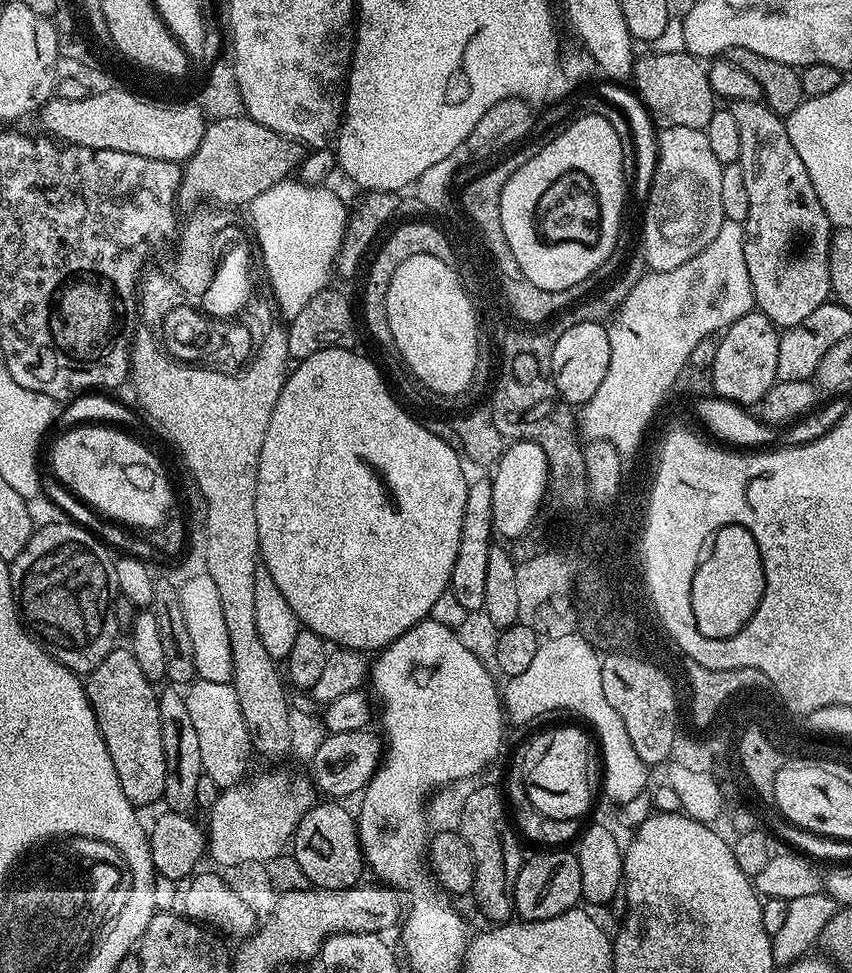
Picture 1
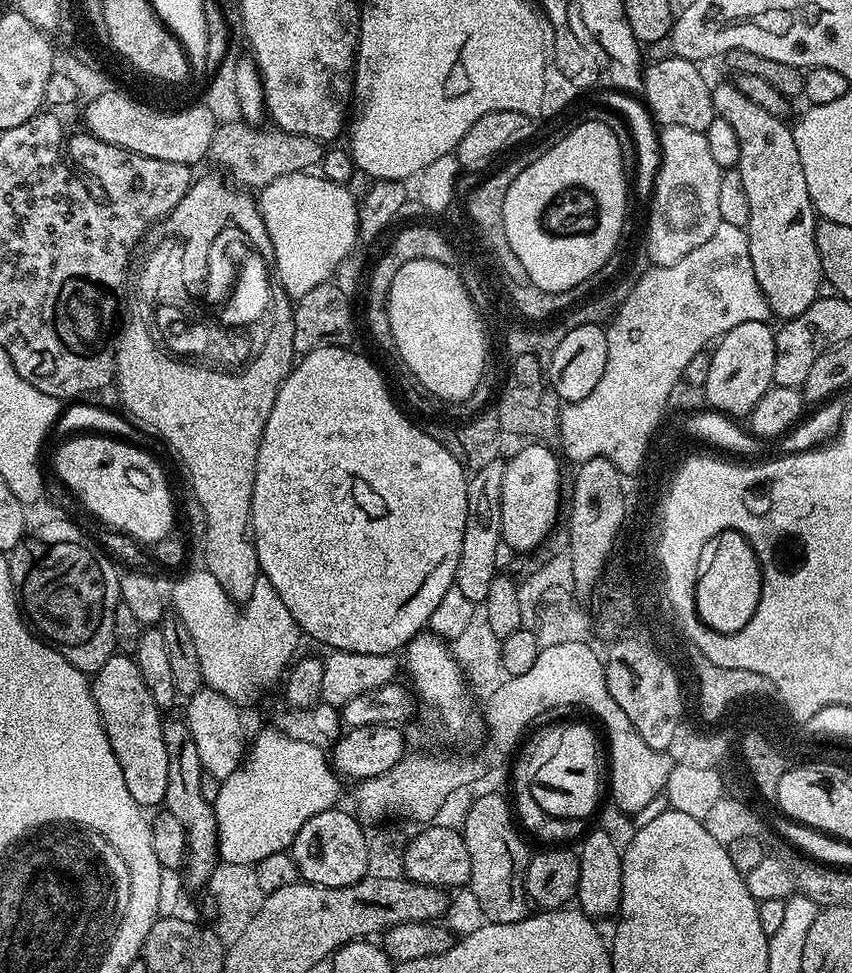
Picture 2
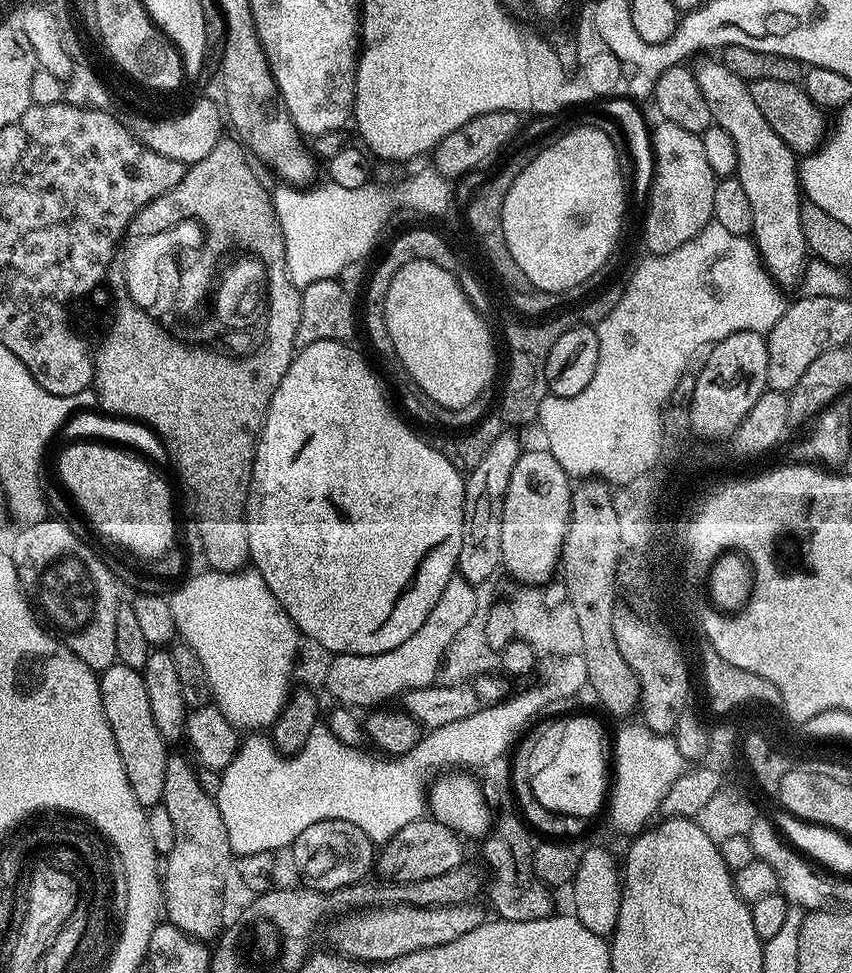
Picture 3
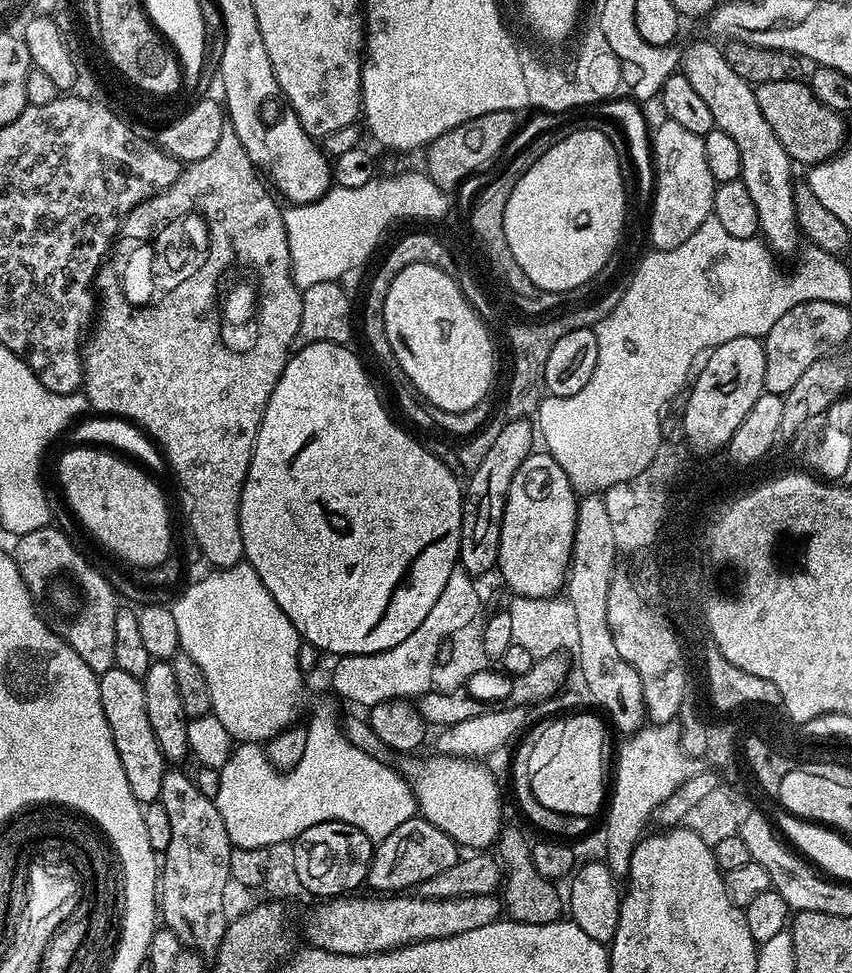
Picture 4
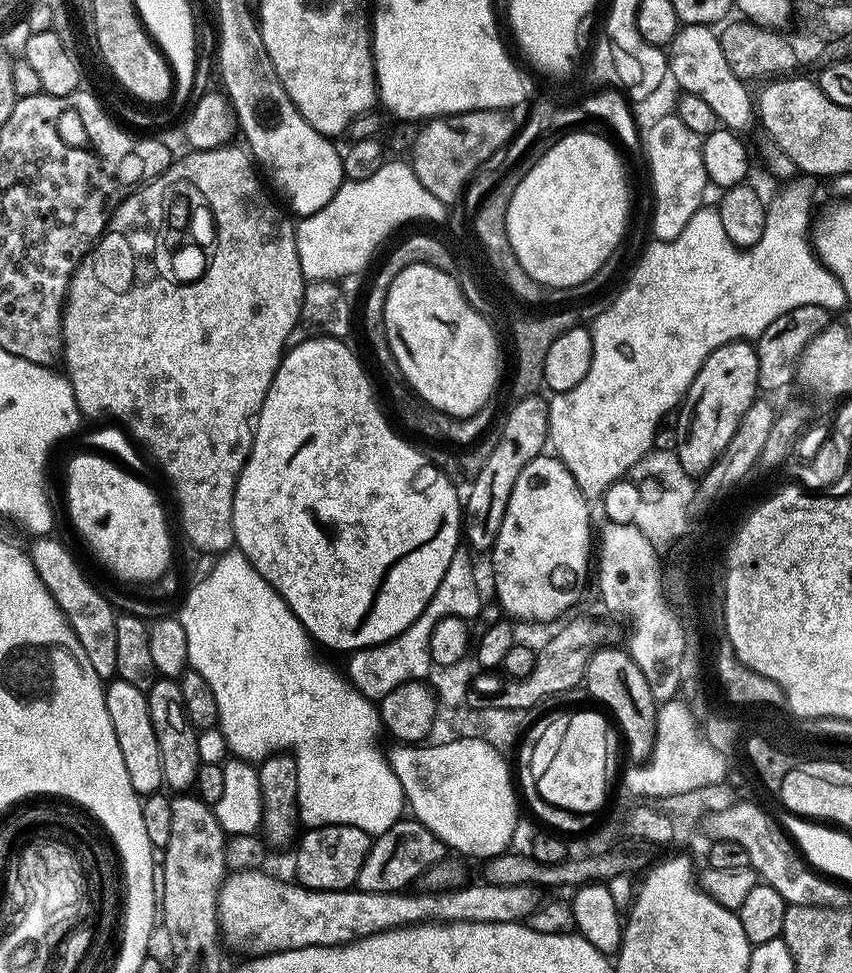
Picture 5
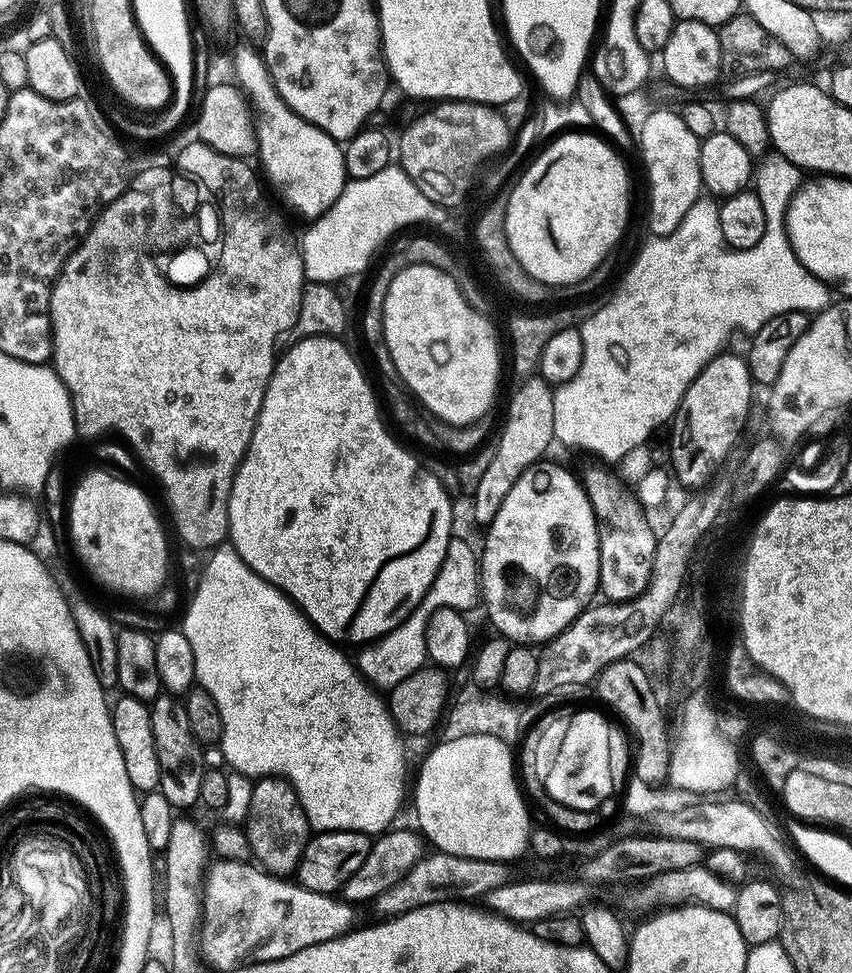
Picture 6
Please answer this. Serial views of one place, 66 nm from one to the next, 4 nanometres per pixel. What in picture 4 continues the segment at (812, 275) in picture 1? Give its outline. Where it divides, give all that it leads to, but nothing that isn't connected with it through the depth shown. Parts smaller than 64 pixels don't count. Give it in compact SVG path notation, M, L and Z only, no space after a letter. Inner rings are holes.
M696 40L682 52L682 71L690 78L690 86L694 86L706 106L710 106L716 127L738 142L738 151L742 154L740 179L746 190L750 190L750 198L758 209L759 235L777 257L790 255L796 243L802 240L802 233L796 226L796 192L792 188L794 161L782 142L778 142L774 130L770 130L770 122L762 118L753 85L738 78L738 74L730 70L730 62L726 62L723 51L708 40Z

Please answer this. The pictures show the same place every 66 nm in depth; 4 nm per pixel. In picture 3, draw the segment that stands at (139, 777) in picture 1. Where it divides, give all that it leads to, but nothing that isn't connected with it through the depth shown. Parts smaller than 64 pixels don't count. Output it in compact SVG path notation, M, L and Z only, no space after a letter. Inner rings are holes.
M117 662L111 664L105 672L99 673L98 679L102 710L106 714L106 722L110 722L118 754L122 754L122 766L126 770L130 790L134 790L134 798L138 798L145 810L157 807L164 799L166 762L170 749L150 711L150 697L146 694L144 673L141 669Z

